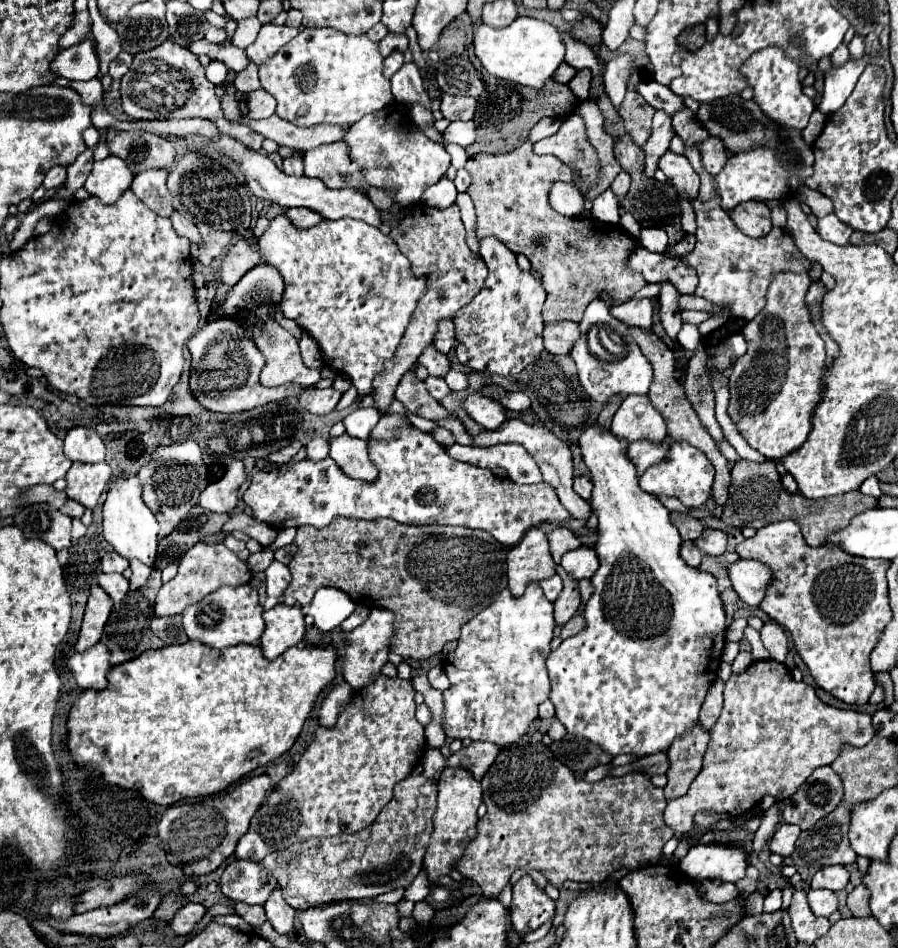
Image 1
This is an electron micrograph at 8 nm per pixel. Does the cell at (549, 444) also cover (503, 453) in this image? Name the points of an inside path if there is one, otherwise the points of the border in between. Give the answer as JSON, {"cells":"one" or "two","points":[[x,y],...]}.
{"cells":"two","points":[[473,445],[477,447],[490,447],[507,443],[521,444],[540,467],[543,481]]}

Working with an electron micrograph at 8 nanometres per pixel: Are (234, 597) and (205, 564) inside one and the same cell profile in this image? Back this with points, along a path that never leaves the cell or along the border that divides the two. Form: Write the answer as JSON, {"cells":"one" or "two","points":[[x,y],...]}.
{"cells":"two","points":[[182,615],[182,612],[188,606],[201,602],[207,595],[216,592],[222,586],[228,585],[237,588],[238,586],[250,583]]}

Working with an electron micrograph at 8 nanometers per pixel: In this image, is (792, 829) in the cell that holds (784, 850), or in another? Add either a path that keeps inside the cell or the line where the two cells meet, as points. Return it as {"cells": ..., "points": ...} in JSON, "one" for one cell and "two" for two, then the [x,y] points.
{"cells":"one","points":[[782,838]]}

